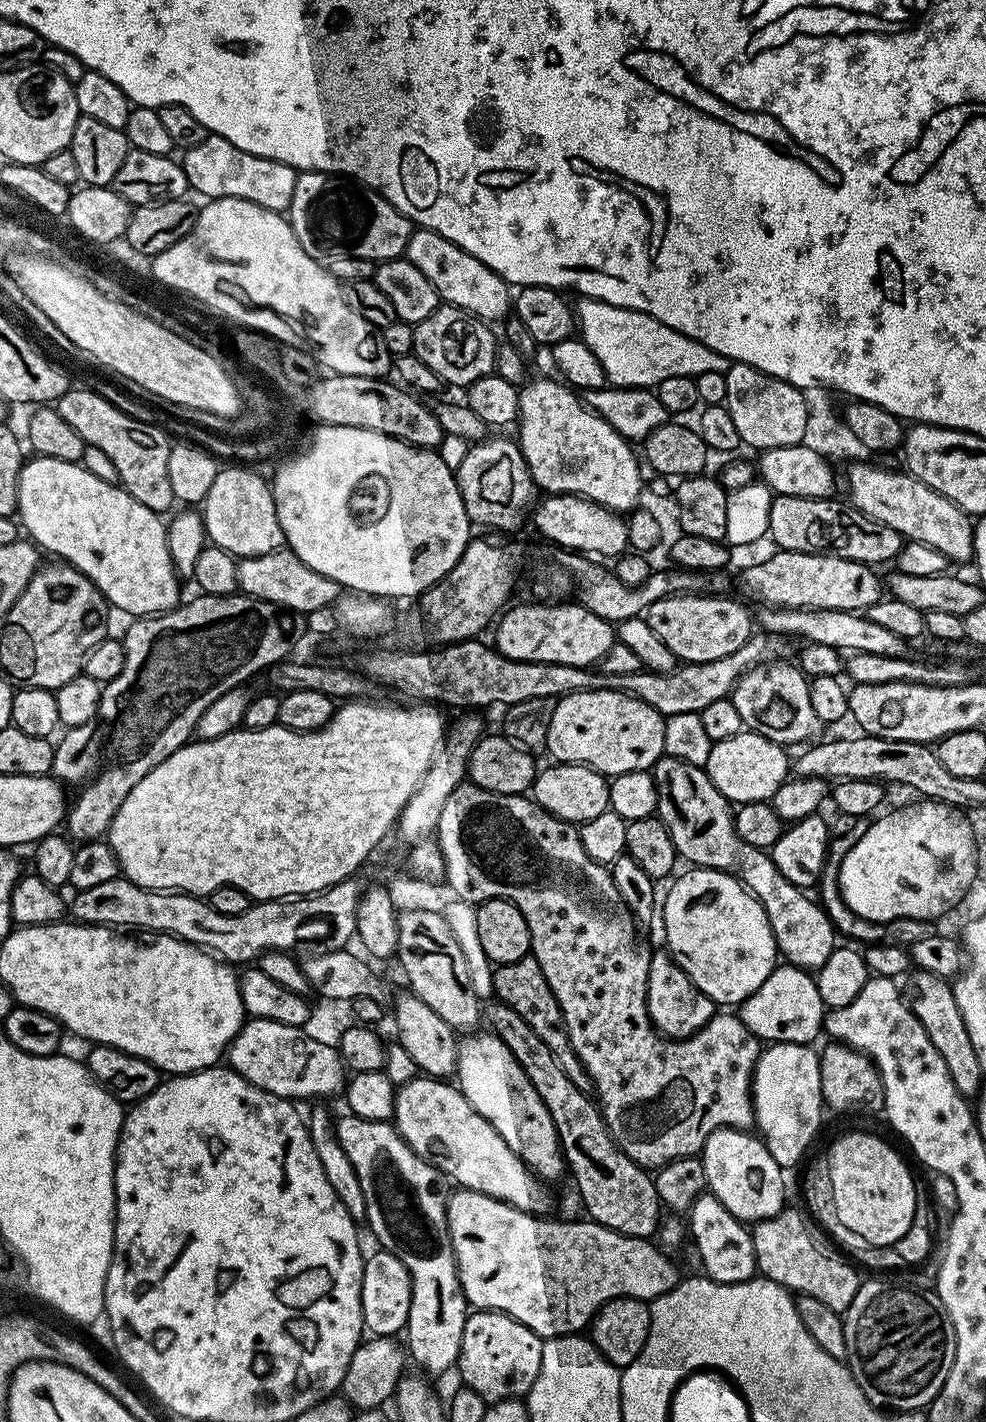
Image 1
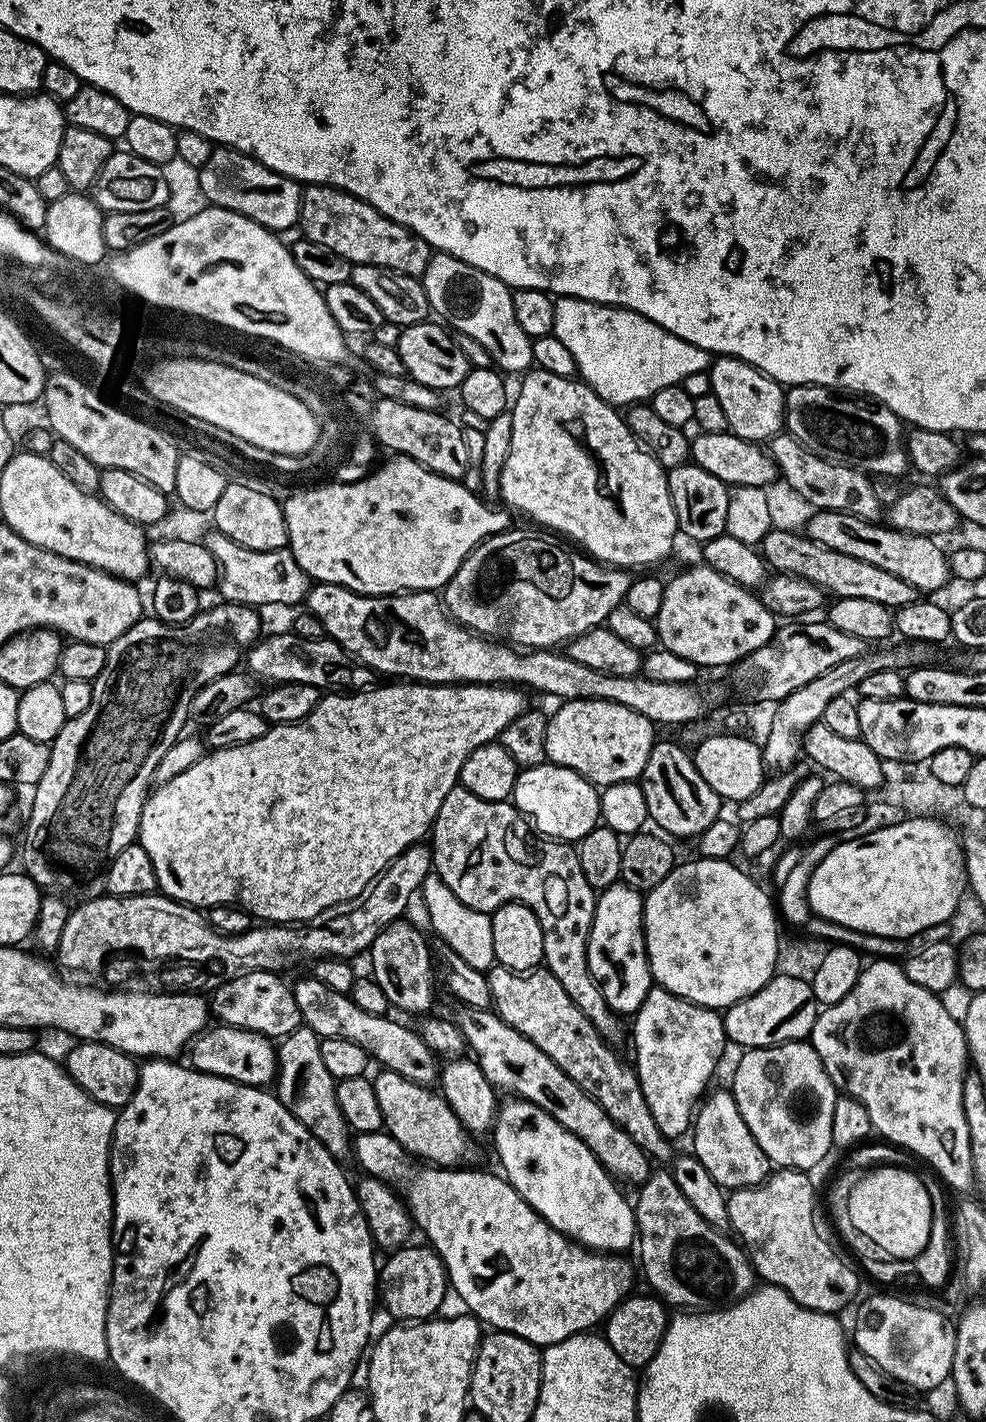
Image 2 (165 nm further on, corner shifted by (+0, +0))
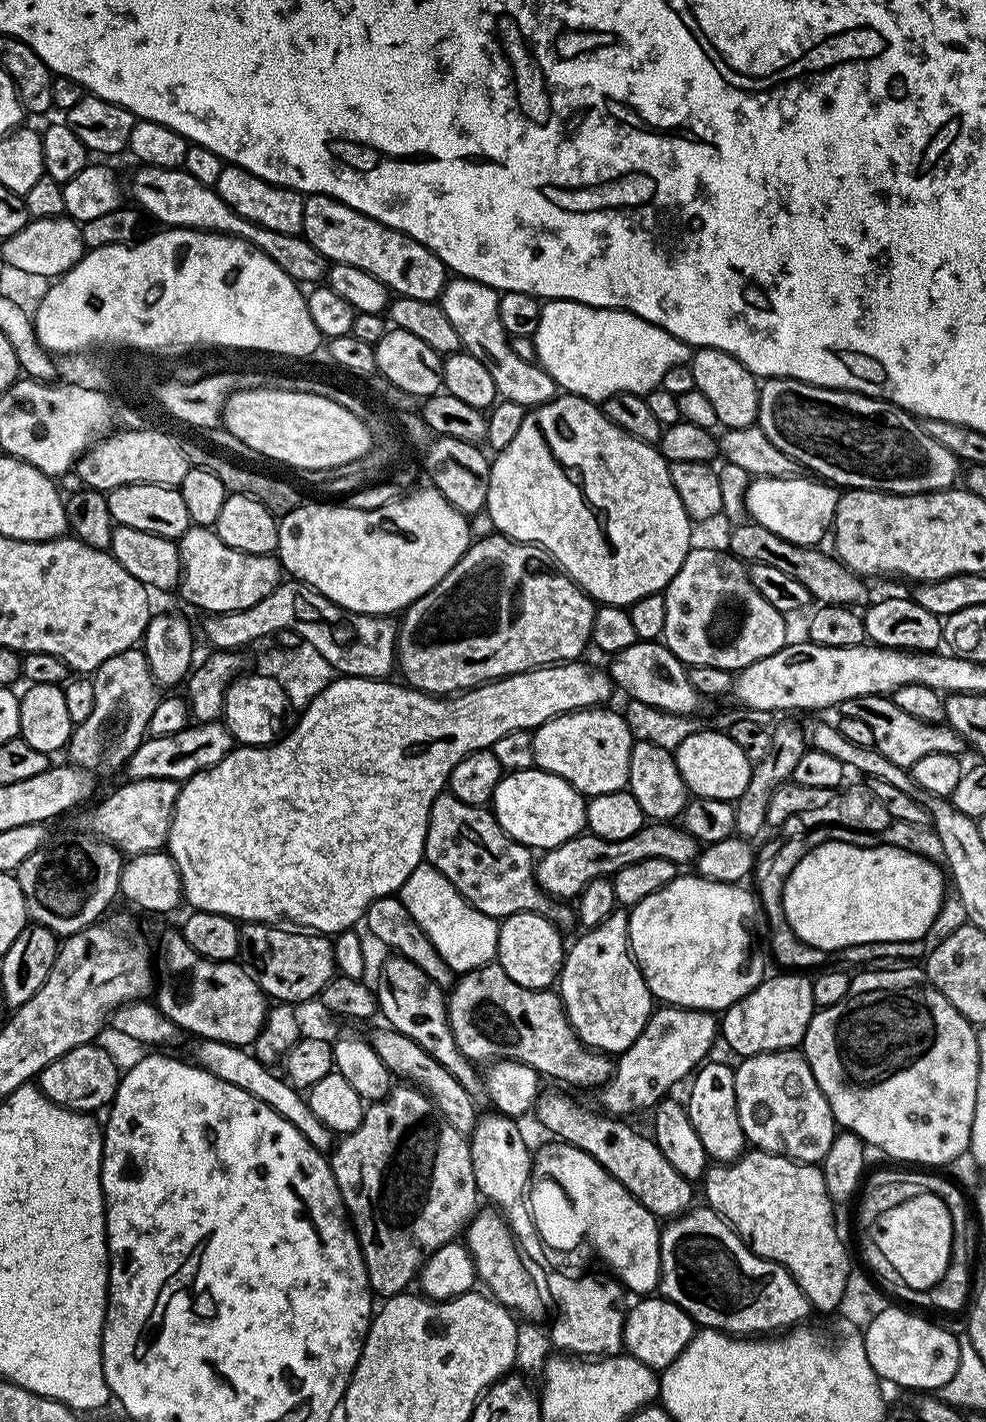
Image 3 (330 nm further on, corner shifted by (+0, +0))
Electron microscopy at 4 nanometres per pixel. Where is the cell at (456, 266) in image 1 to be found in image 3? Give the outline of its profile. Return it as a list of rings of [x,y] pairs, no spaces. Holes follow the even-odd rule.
[[[463,278],[449,279],[440,295],[439,306],[449,319],[451,326],[457,331],[463,351],[469,352],[486,370],[490,370],[490,378],[494,378],[496,394],[500,400],[520,403],[527,410],[537,408],[558,395],[554,378],[540,367],[539,363],[523,360],[514,354],[512,340],[508,331],[502,326],[502,318],[498,318],[498,302],[500,292],[477,280]]]

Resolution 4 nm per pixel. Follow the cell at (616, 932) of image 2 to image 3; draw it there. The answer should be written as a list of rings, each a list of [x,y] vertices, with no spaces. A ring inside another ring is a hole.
[[[612,911],[604,921],[580,933],[565,951],[558,977],[564,1013],[587,1047],[605,1054],[622,1053],[642,1034],[654,1011],[654,997],[628,946],[628,912]]]

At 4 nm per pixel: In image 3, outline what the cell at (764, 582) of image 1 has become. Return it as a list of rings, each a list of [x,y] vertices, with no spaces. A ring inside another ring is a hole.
[[[493,534],[482,537],[475,542],[469,543],[468,549],[464,551],[464,557],[448,571],[446,578],[438,582],[422,598],[415,600],[403,609],[402,617],[398,624],[396,634],[396,663],[398,672],[401,672],[403,683],[410,688],[416,688],[420,692],[431,692],[434,696],[441,698],[449,694],[459,693],[461,690],[476,688],[479,684],[486,684],[490,680],[500,680],[503,676],[513,676],[519,672],[529,672],[532,668],[542,668],[549,664],[567,664],[581,659],[584,647],[589,647],[592,639],[592,627],[594,626],[594,614],[597,605],[591,596],[587,596],[580,587],[573,582],[565,572],[558,570],[551,556],[544,548],[536,544],[523,544],[512,540],[508,536]]]

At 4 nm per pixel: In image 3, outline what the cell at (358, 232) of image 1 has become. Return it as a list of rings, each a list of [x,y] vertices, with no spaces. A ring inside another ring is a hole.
[[[312,194],[305,199],[302,235],[332,264],[358,266],[358,270],[374,274],[374,278],[397,297],[439,301],[450,279],[449,269],[425,244],[346,206],[333,196]]]

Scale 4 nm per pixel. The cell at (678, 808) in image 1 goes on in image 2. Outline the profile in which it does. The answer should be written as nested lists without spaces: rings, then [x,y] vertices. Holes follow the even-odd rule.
[[[668,740],[662,741],[661,744],[660,741],[653,743],[650,758],[646,758],[646,766],[638,783],[642,794],[646,794],[648,819],[653,825],[657,824],[655,827],[661,833],[669,837],[695,838],[721,815],[722,798],[708,785],[706,778],[698,774],[691,755],[687,751],[684,753],[685,749],[679,743],[676,744],[671,744]]]

